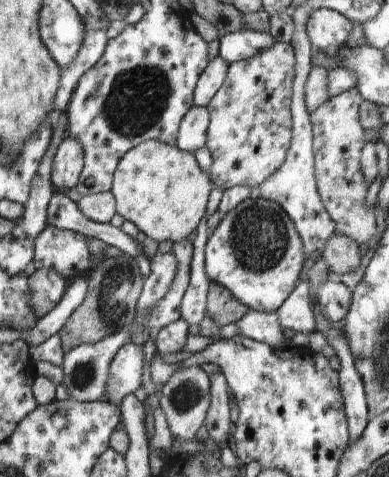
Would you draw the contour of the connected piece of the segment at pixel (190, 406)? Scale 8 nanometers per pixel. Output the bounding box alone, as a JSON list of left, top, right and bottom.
[158,367,211,441]

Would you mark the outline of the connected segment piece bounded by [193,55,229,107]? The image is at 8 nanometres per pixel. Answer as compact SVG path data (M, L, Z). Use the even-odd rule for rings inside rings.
M217 55L208 63L208 66L200 73L194 92L194 105L207 107L212 97L220 90L224 84L228 63Z

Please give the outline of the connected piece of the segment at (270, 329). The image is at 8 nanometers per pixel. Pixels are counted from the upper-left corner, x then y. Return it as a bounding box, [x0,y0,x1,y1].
[235,309,291,347]

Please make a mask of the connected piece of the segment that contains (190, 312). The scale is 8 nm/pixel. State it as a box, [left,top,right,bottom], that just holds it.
[179,218,211,324]

